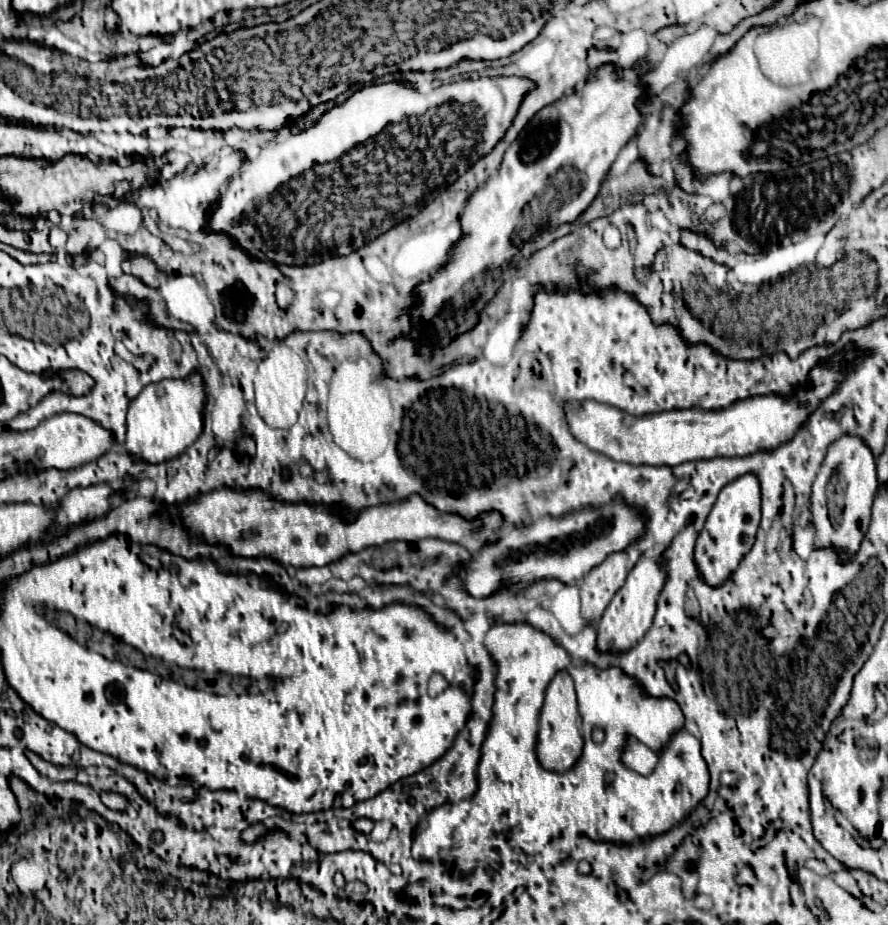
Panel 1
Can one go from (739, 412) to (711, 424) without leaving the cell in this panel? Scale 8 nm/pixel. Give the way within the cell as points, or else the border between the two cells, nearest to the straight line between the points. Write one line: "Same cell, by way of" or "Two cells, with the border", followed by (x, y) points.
Same cell, by way of (725, 425)

